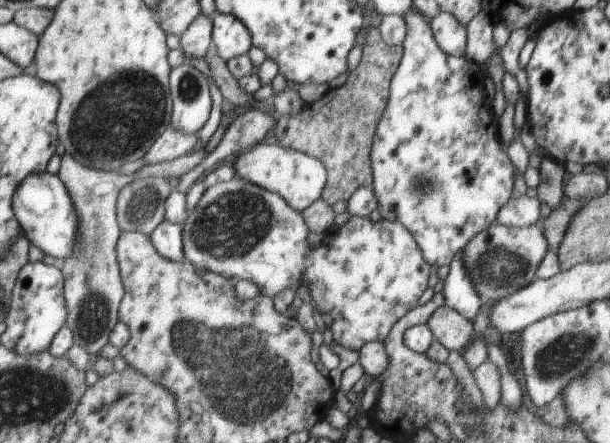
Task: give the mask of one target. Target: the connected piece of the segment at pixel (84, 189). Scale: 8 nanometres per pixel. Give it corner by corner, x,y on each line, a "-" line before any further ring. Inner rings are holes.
271,84
261,86
247,105
231,107
231,110
224,112
215,134
203,150
184,154
175,160
146,164
134,175
121,175
111,170
101,171
82,165
67,151
62,158
55,161
53,169
69,191
80,217
79,236
76,247
72,248
72,257
58,263
64,276
64,297
68,310
65,327
73,333
75,344
85,349
92,358
97,357
103,347
110,343
111,333
119,323
119,307
125,294
116,253
116,244
121,233
116,217
116,202
121,189
133,181
137,182
139,178
180,178
184,173
193,170
209,153
215,151
237,117
254,109
261,102
270,101
273,96
272,89

